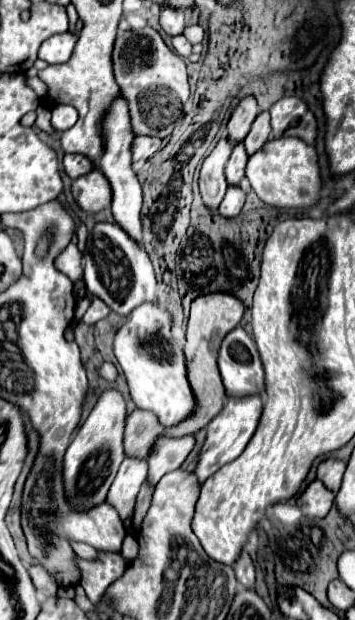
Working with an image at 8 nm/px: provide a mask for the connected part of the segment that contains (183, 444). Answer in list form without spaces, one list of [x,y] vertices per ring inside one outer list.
[[[187,435],[181,439],[159,439],[147,459],[149,463],[147,485],[155,487],[165,473],[179,469],[193,451],[193,447],[195,447],[195,435]]]

